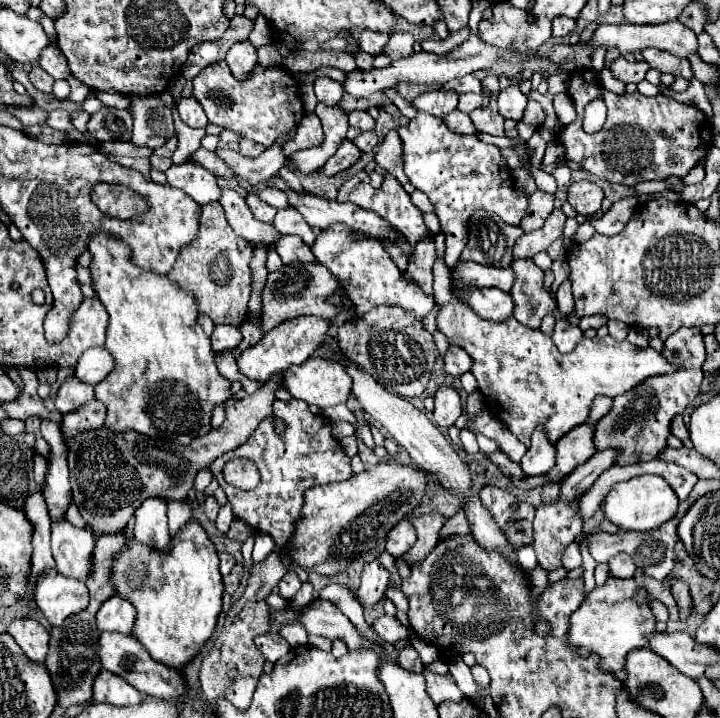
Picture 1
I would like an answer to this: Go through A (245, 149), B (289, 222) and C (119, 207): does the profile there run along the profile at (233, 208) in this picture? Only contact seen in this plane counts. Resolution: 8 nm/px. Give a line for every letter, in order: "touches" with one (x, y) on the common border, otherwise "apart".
A: apart
B: touches (276, 228)
C: apart

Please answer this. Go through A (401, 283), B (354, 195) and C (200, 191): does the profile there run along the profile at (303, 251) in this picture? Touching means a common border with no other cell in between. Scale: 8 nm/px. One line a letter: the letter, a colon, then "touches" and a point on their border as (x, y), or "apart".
A: touches (312, 253)
B: apart
C: apart

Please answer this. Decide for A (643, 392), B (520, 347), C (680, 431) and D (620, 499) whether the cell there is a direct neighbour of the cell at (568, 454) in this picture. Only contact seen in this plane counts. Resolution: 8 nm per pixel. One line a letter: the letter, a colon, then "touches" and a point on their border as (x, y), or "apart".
A: touches (592, 438)
B: touches (568, 432)
C: apart
D: apart

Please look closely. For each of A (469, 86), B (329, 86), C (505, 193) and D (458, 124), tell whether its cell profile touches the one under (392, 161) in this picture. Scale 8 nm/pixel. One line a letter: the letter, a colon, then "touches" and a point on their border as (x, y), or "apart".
A: apart
B: apart
C: touches (402, 157)
D: apart

